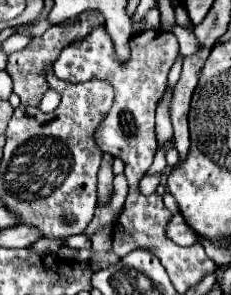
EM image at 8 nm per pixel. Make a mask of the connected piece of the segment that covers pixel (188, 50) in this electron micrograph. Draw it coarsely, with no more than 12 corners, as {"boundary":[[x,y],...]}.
{"boundary":[[179,25],[169,27],[177,37],[181,55],[189,57],[197,51],[195,35]]}

